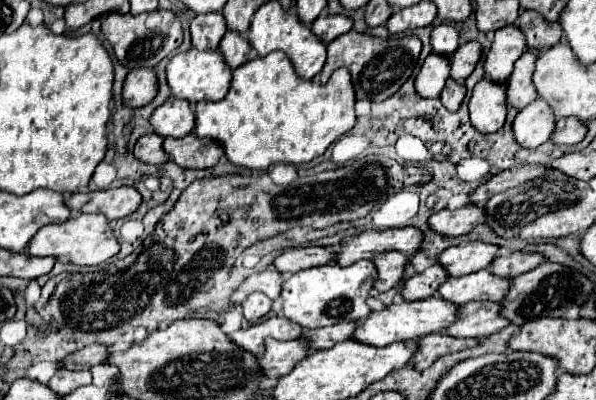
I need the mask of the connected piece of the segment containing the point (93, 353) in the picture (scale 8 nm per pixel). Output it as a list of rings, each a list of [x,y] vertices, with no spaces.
[[[90,344],[74,354],[68,354],[64,360],[60,360],[60,366],[66,370],[90,370],[96,364],[102,364],[108,356],[108,350],[102,344]]]

